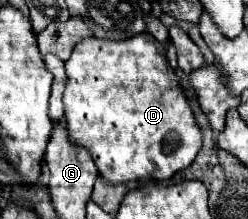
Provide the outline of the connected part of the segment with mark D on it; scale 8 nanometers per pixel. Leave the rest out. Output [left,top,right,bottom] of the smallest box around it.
[63,32,203,184]

